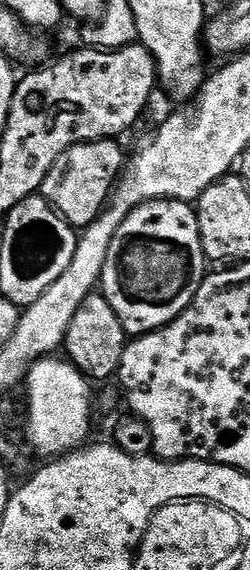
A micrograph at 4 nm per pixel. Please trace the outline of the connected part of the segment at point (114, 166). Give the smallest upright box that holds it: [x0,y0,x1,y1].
[41,140,125,231]

